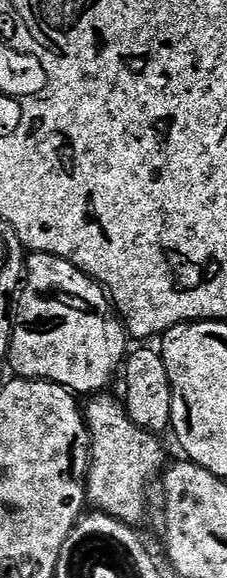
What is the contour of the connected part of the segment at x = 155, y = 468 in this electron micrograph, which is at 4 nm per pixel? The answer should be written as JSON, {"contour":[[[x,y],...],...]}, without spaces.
{"contour":[[[97,394],[84,409],[85,423],[89,426],[91,455],[89,479],[85,482],[88,503],[98,513],[105,513],[127,525],[137,526],[145,516],[149,504],[149,483],[166,467],[165,448],[160,435],[135,426],[125,405],[110,394]]]}

